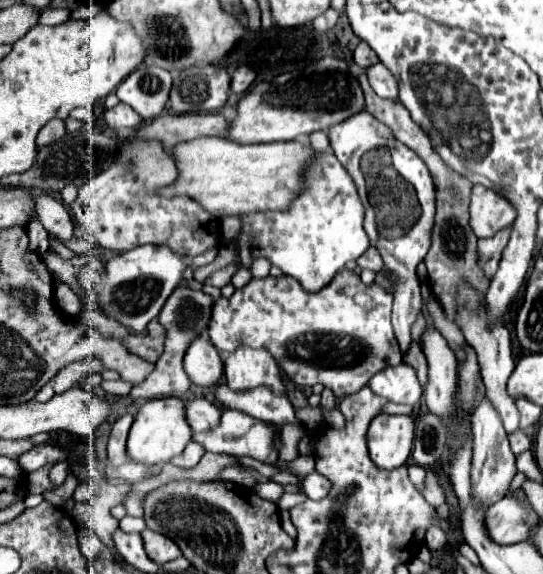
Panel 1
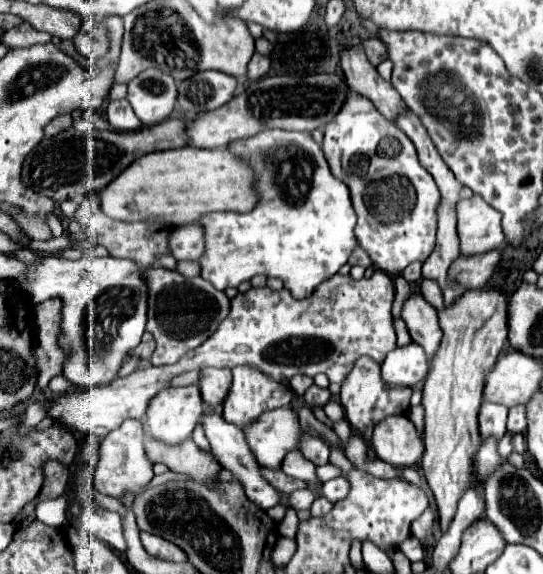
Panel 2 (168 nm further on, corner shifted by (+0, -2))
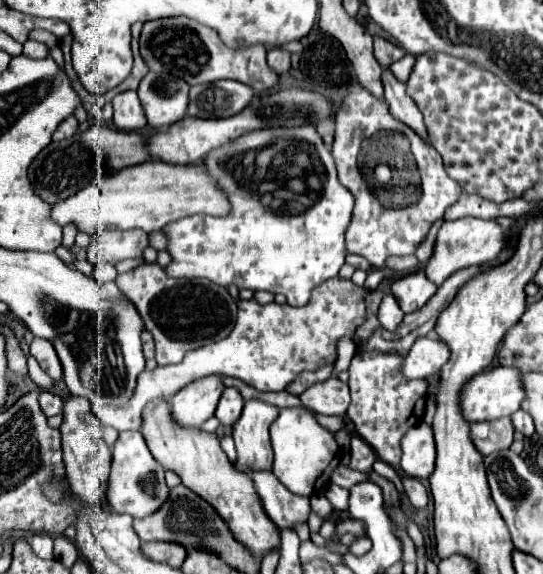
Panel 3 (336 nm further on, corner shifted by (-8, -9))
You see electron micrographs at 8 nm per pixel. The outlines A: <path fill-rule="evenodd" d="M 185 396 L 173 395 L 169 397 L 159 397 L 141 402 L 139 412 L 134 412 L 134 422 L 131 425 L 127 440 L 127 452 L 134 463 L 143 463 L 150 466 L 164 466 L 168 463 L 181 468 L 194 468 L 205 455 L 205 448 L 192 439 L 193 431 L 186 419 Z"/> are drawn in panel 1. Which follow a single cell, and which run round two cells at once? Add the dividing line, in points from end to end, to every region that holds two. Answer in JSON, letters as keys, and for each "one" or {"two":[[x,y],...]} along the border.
{"A":{"two":[[192,439],[182,449],[182,452],[175,455],[170,462]]}}

